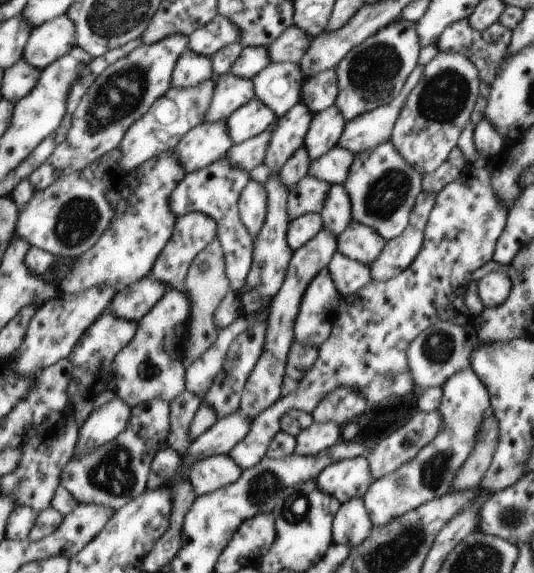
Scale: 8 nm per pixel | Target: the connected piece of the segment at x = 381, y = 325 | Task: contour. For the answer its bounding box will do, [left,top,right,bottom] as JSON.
[228,166,509,470]

